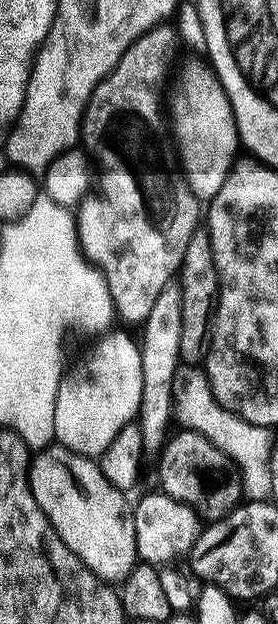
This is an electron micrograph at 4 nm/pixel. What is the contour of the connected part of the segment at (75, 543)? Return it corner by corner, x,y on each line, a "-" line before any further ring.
60,446
38,451
31,460
29,485
59,538
100,580
128,579
139,562
131,504
125,501
126,493
103,478
96,459

